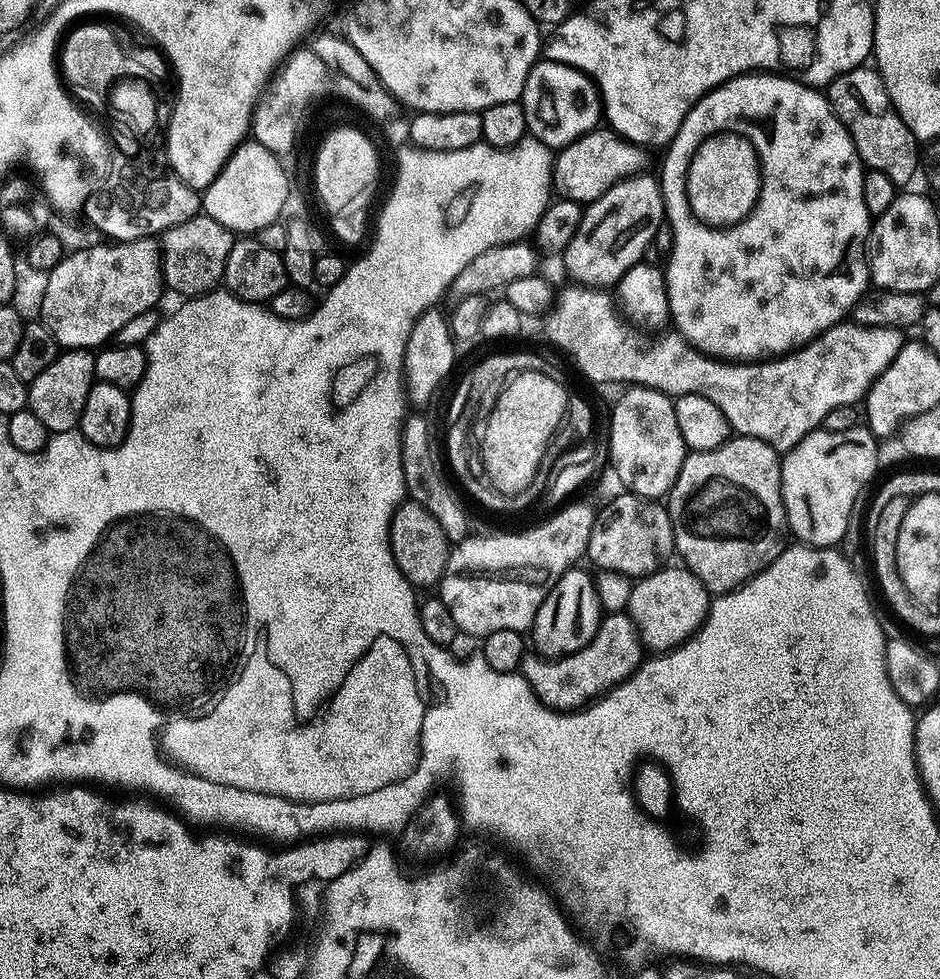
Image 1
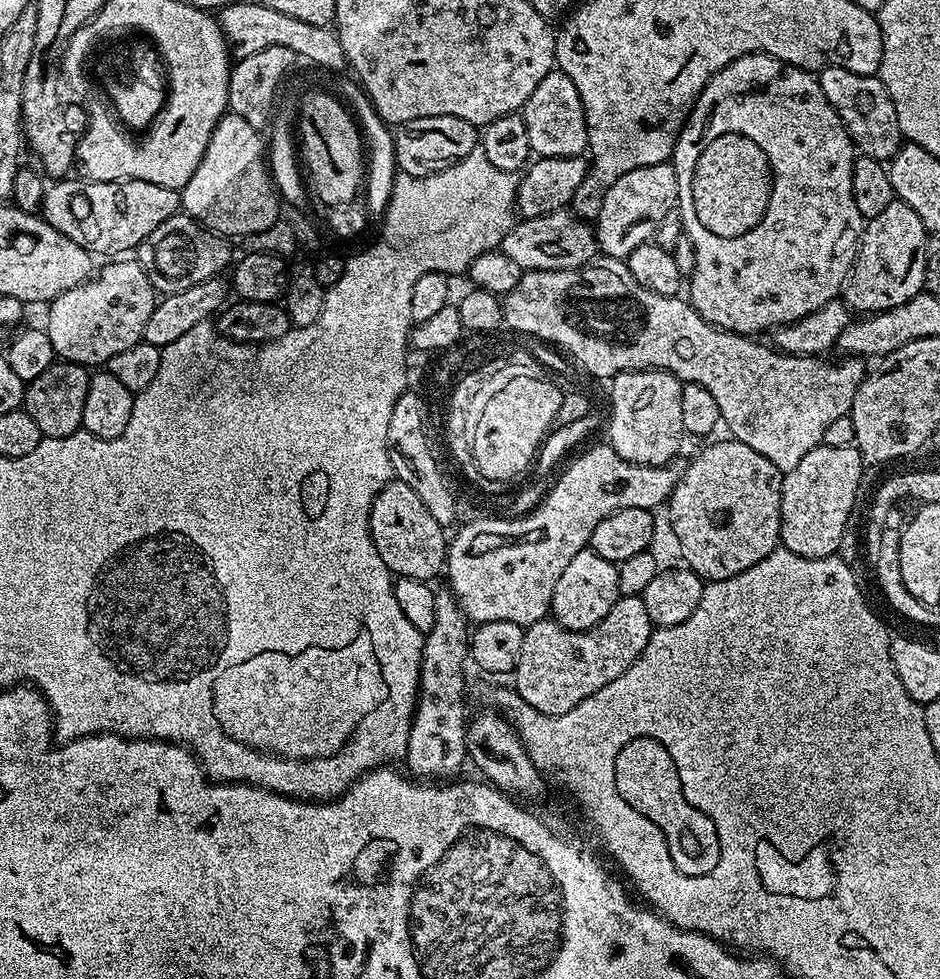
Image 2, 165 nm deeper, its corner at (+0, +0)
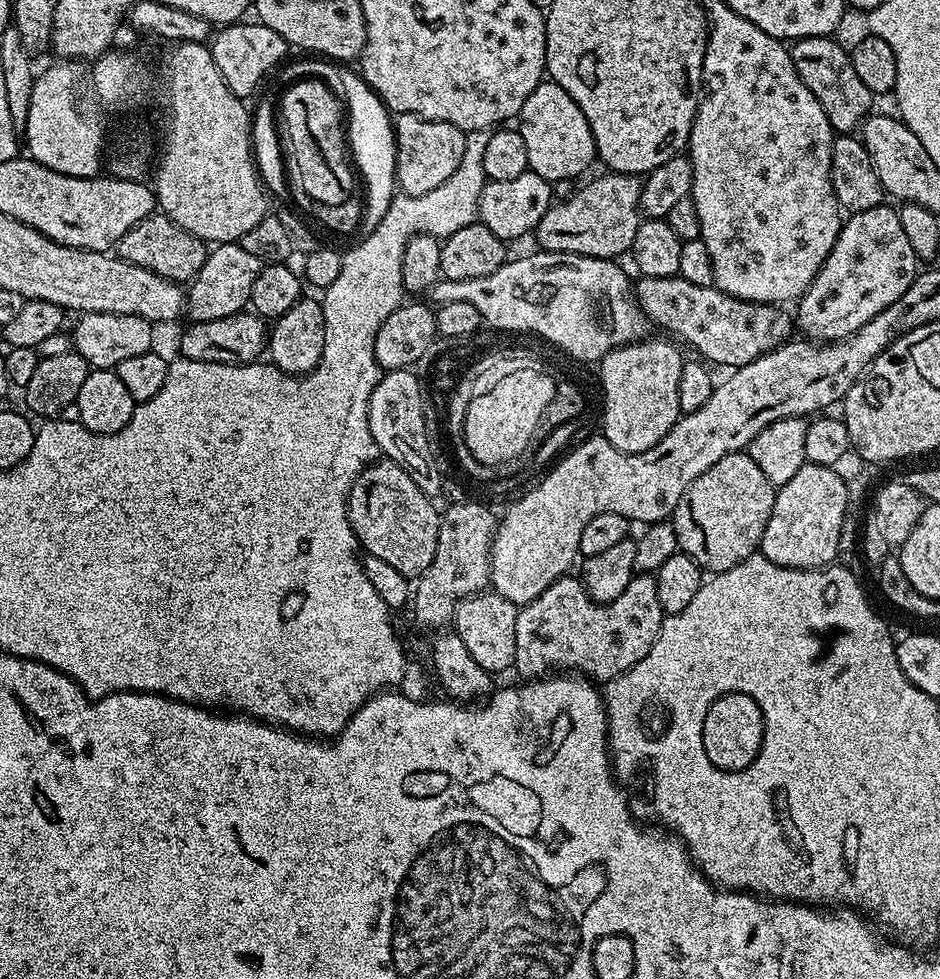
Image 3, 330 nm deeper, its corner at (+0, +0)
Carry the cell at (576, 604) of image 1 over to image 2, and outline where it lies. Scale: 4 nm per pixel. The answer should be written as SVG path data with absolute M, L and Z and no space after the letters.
M586 547L562 570L562 578L554 585L554 598L550 609L551 619L571 632L585 632L592 628L616 605L621 597L618 590L618 570L606 558L598 558L591 547Z

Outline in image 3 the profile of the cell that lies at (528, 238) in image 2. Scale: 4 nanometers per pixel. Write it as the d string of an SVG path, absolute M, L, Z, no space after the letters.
M605 171L604 176L584 184L573 196L568 196L564 201L553 203L552 207L542 214L538 222L534 239L539 247L546 252L569 252L579 256L593 256L603 260L620 258L620 255L631 253L634 234L638 234L638 226L642 219L640 211L640 176L628 176L625 172Z

